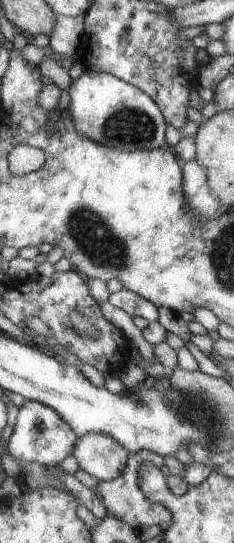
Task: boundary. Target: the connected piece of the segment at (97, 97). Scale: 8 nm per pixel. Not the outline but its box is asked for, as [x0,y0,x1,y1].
[70,71,168,152]

